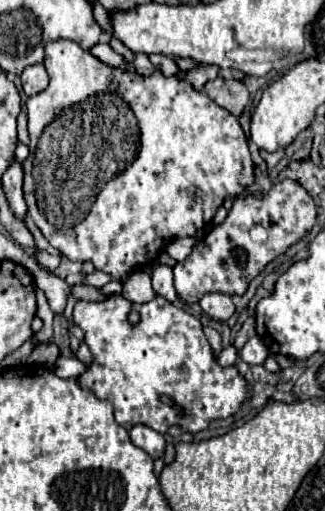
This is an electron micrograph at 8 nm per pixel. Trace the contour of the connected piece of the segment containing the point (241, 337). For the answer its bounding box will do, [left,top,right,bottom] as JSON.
[235,316,255,348]

